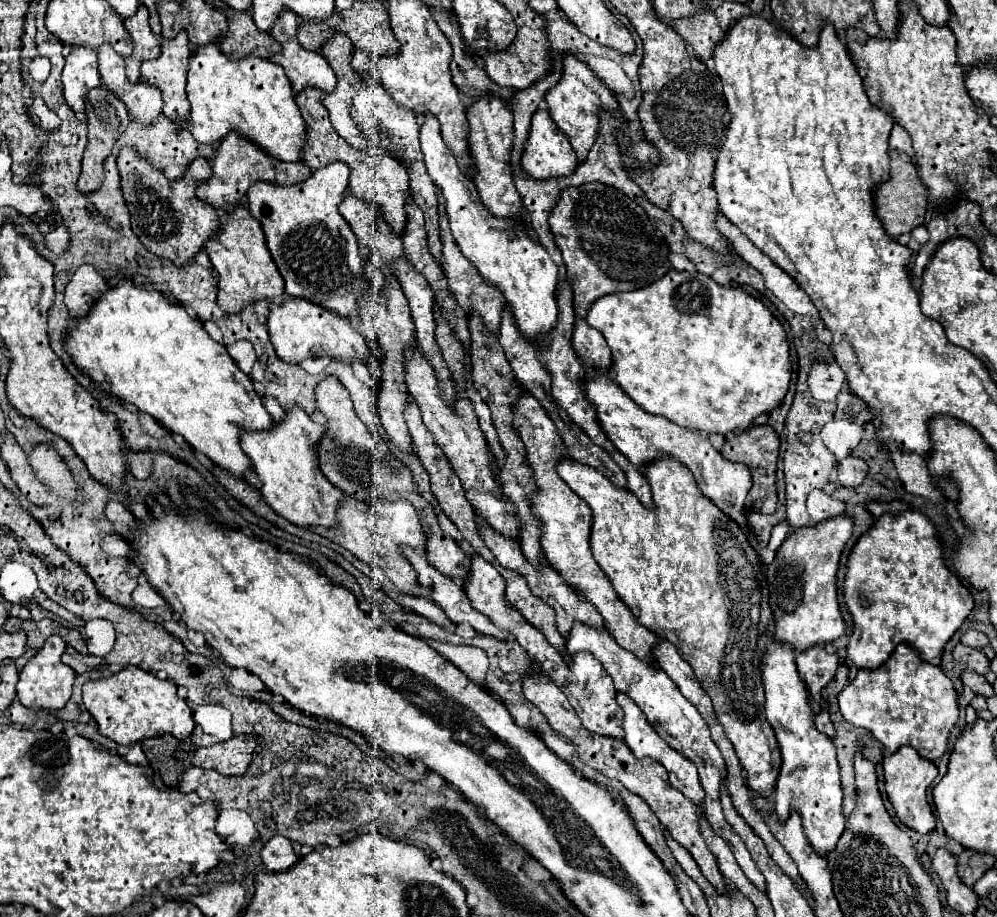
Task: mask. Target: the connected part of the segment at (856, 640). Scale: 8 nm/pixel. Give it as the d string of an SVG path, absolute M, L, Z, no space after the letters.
M915 510L897 514L883 514L869 530L857 540L847 560L847 574L843 584L843 598L853 618L853 636L847 644L847 658L857 668L879 668L883 666L897 644L907 644L917 650L923 660L941 656L943 646L961 628L973 610L971 592L959 582L959 578L945 566L941 544L935 536L933 524Z

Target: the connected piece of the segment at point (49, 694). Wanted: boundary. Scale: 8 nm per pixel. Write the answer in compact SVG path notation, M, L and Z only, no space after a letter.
M49 636L43 648L25 664L17 682L17 696L27 708L43 708L43 710L59 710L71 698L71 688L75 680L75 672L61 662L61 654L65 652L65 642L59 636Z

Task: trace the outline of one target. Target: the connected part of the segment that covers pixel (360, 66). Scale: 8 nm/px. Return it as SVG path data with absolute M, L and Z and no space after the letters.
M355 48L353 50L353 60L351 60L351 66L355 68L355 72L365 72L367 70L367 62L369 62L367 52L363 52L363 48Z

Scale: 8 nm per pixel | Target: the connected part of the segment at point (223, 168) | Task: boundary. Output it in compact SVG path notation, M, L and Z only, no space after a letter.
M229 132L219 148L215 150L213 158L213 176L205 182L199 182L197 196L209 204L213 204L219 210L229 210L235 204L241 204L241 198L245 198L247 188L257 180L269 180L275 184L297 184L305 178L309 178L311 168L307 168L305 162L283 162L267 152L263 152L255 142L243 138L239 132Z

